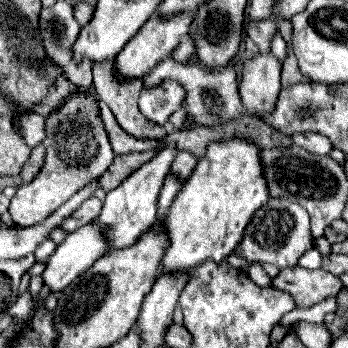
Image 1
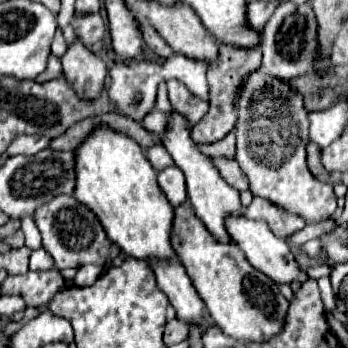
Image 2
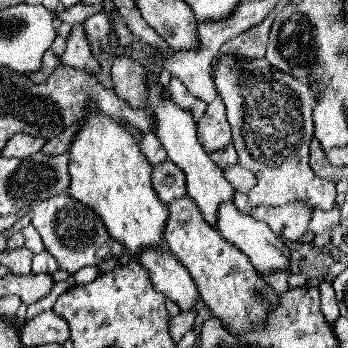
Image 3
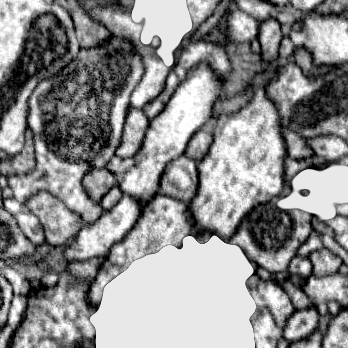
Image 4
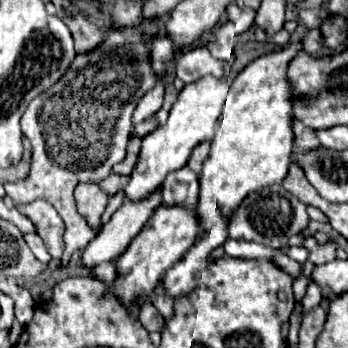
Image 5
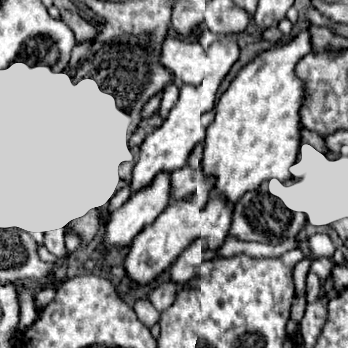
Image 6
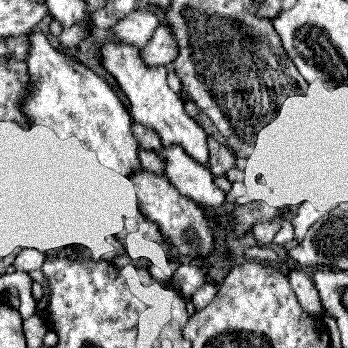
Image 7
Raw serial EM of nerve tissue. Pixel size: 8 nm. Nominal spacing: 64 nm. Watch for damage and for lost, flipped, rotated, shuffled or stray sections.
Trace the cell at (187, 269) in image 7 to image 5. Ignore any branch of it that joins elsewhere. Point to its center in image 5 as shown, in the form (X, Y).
(164, 303)

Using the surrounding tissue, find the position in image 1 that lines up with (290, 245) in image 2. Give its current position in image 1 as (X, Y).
(57, 245)

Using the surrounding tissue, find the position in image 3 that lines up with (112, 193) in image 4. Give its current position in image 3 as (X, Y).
(235, 193)

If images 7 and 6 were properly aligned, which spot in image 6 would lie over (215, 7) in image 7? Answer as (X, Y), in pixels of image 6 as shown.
(132, 21)

